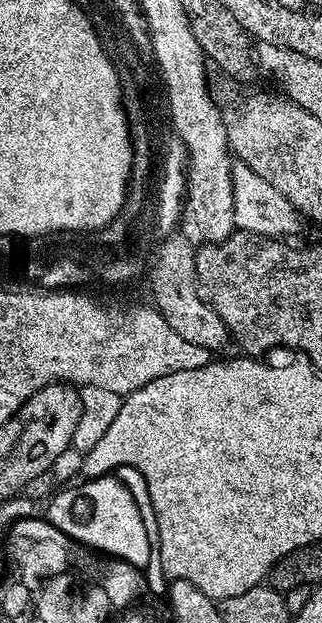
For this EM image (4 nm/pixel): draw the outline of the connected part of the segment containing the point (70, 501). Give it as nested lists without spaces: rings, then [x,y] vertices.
[[[112,476],[90,478],[86,483],[57,491],[48,502],[47,519],[71,539],[103,555],[127,560],[136,568],[145,569],[154,554],[142,514],[127,486]]]

